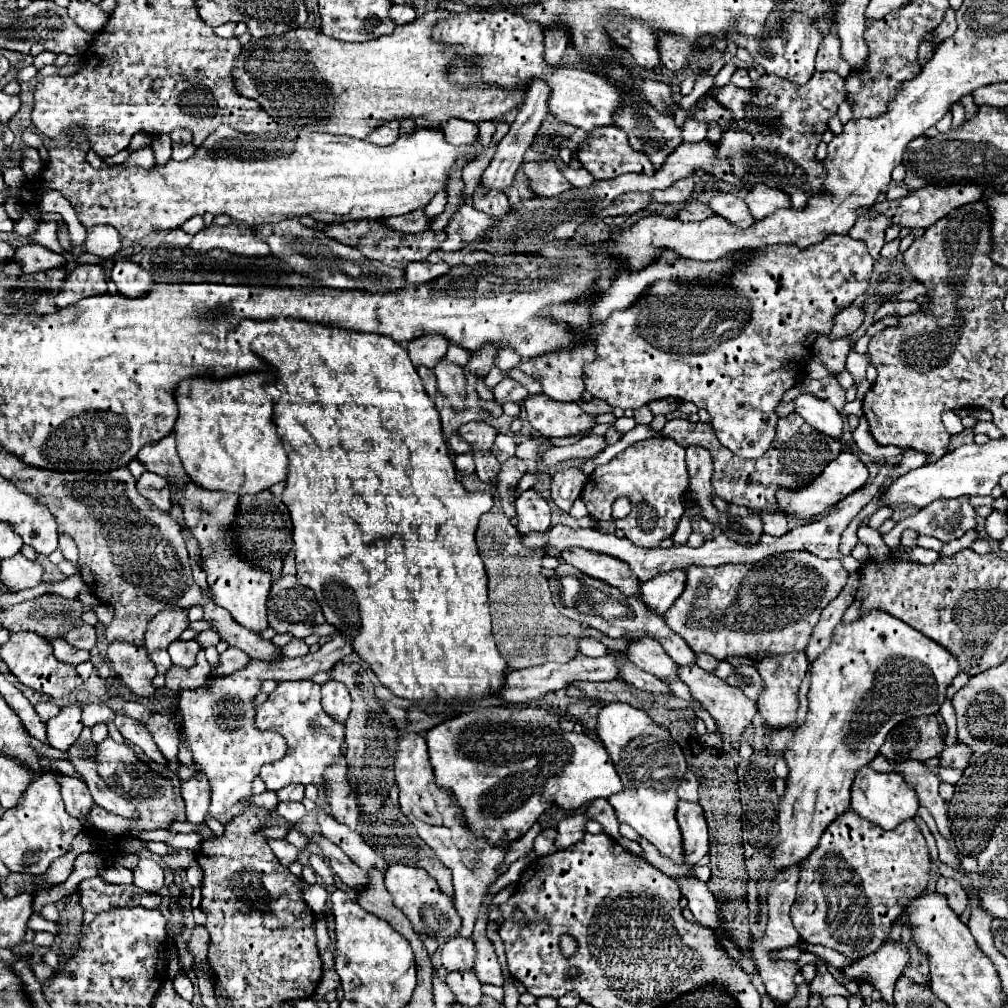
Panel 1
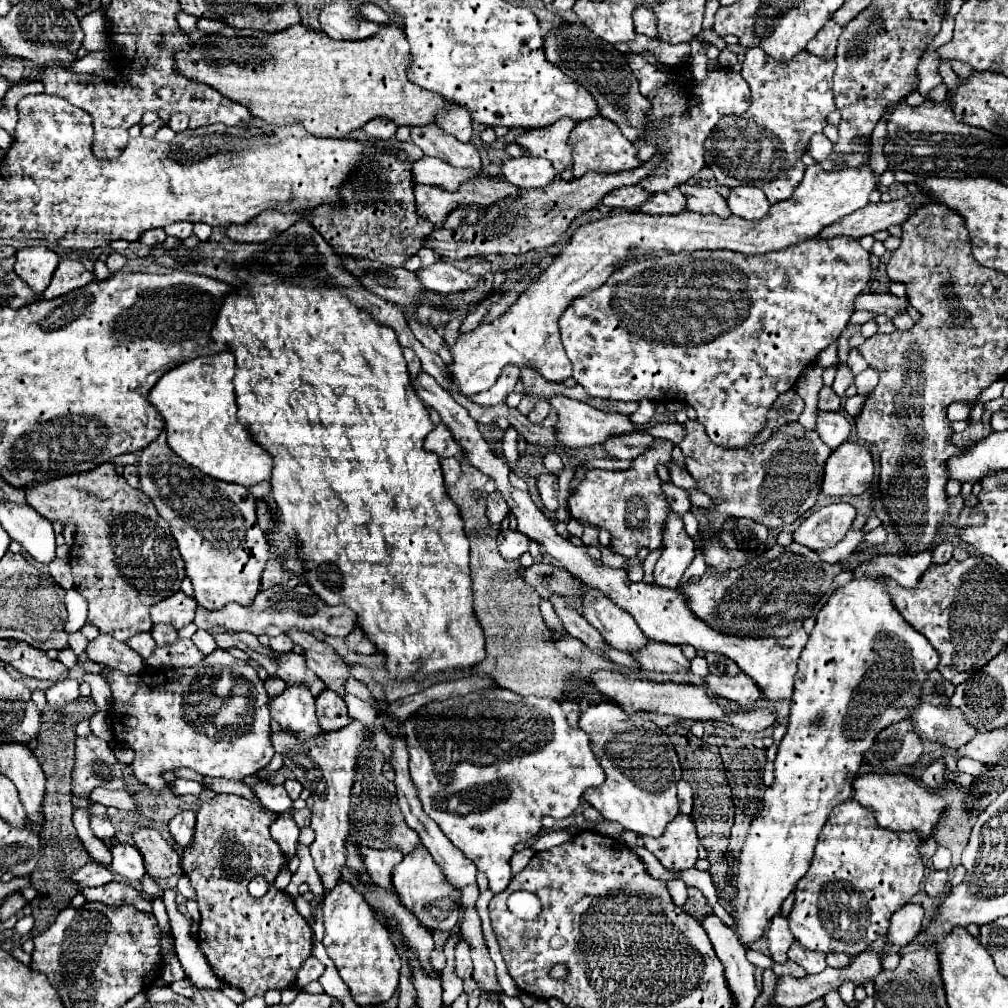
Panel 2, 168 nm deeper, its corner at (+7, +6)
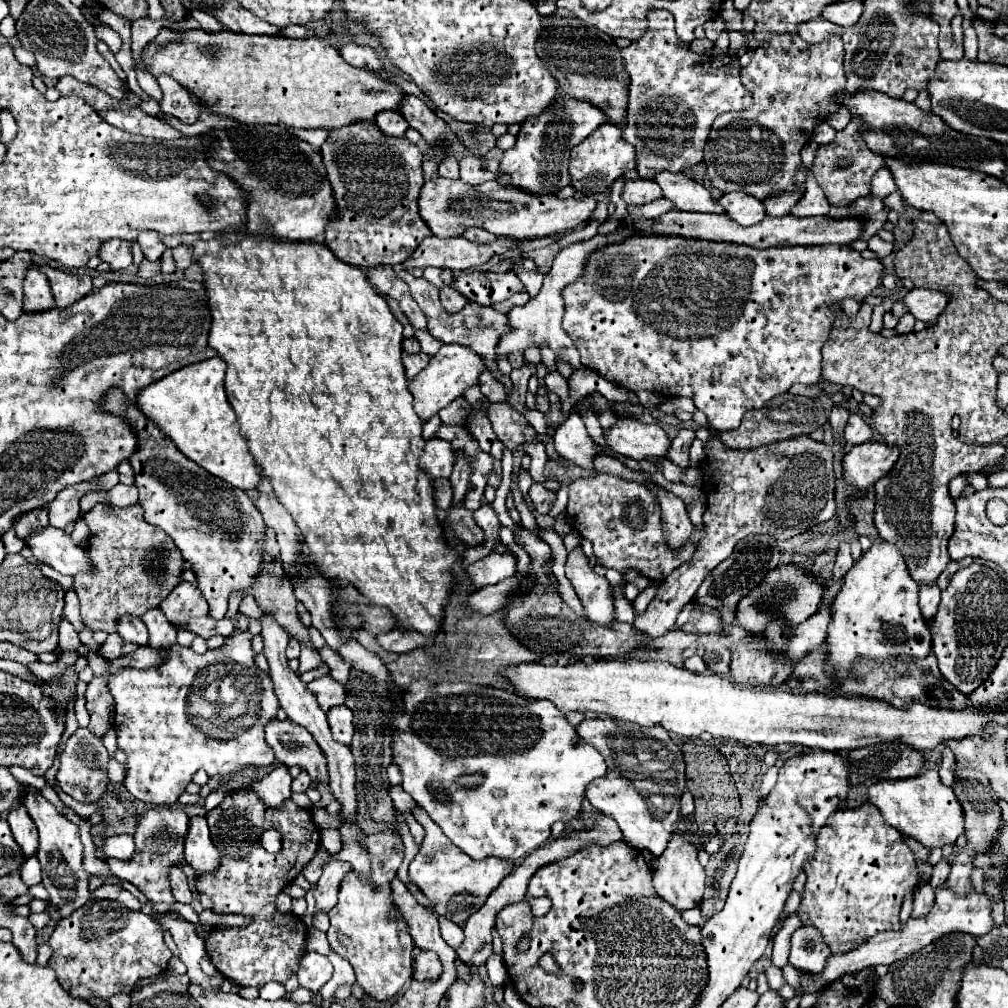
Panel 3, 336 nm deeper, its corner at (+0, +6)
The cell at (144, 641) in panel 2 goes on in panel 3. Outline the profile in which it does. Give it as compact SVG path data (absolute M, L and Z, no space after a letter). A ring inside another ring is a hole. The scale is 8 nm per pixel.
M122 616L118 622L118 634L128 640L134 642L138 646L146 646L148 644L148 632L146 632L146 624L140 618L134 616Z

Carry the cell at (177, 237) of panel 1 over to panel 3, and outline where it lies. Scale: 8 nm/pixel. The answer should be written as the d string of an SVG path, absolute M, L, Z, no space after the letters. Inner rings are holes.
M142 232L138 236L138 244L142 246L144 256L150 260L158 260L162 256L162 252L166 250L162 236L158 236L158 232Z

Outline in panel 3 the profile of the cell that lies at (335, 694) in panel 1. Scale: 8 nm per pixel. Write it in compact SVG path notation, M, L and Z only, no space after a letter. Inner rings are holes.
M340 704L340 706L330 708L330 712L326 716L328 716L328 724L330 724L334 740L340 744L350 744L352 734L354 734L352 710L346 704Z

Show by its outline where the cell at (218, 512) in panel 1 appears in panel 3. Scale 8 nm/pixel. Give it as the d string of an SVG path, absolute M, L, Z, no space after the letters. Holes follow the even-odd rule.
M118 388L106 394L106 410L126 418L138 436L138 452L128 462L136 474L146 522L162 528L174 540L210 604L210 616L216 620L224 618L230 594L248 592L262 568L266 524L258 508L254 508L254 500L244 490L226 484L188 460Z

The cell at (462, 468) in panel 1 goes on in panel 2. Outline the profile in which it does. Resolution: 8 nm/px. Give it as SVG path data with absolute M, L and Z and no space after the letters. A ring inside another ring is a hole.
M447 458L447 460L441 460L441 470L443 470L443 480L445 480L445 486L453 486L459 476L461 476L461 464L455 460L455 458Z

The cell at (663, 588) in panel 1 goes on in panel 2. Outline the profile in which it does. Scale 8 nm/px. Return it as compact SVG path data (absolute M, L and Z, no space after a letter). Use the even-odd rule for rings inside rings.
M669 512L665 522L663 522L663 552L655 564L655 584L657 586L667 586L667 588L677 588L683 572L689 568L689 564L695 558L695 540L687 536L683 528L683 520L679 514Z

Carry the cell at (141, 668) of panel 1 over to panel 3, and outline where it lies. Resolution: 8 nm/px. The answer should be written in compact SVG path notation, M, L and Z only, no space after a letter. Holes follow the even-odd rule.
M108 634L108 640L100 646L100 654L102 654L102 658L106 658L108 662L112 662L112 660L116 660L116 658L122 658L122 656L134 652L134 648L138 648L138 646L126 642L126 640L122 640L122 636L118 636L118 634Z

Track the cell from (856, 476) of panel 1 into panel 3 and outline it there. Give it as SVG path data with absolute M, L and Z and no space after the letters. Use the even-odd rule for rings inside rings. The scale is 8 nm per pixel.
M864 442L844 454L842 476L854 490L866 490L876 480L886 476L896 460L896 448L890 448L882 442Z

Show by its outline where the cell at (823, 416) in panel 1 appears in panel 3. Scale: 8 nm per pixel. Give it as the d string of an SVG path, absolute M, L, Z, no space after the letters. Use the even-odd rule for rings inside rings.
M850 414L848 418L848 424L844 428L844 434L842 434L842 442L844 446L856 446L856 444L862 444L862 442L868 442L872 438L872 428L868 424L866 418L862 418L860 414Z

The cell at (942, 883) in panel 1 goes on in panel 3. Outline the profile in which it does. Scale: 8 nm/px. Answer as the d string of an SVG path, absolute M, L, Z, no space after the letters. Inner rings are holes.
M948 860L938 862L938 864L934 866L934 870L932 870L930 886L932 886L932 888L940 888L940 886L948 880L948 874L950 874L950 864L948 864Z

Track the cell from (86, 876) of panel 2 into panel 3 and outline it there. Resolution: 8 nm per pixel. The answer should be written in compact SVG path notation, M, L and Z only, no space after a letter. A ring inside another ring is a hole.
M20 784L20 788L22 788L22 800L24 800L22 804L26 806L26 810L32 816L34 824L38 826L38 834L40 834L40 846L38 846L36 858L42 864L42 884L50 894L50 902L60 910L60 916L66 918L66 916L70 916L70 912L84 906L86 900L90 898L90 888L88 888L90 874L82 868L78 844L74 848L66 848L66 844L62 844L62 838L78 838L78 826L74 822L70 822L66 816L62 816L40 794L38 788L34 788L30 784Z

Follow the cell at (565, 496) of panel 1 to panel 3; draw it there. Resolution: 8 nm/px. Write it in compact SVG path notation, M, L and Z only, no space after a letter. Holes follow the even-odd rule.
M534 482L532 486L530 486L530 498L532 498L532 502L534 502L534 508L540 512L540 514L548 514L550 512L550 508L552 508L552 504L554 504L554 500L556 500L556 492L552 492L552 490L548 490L544 484L540 484L540 482Z

